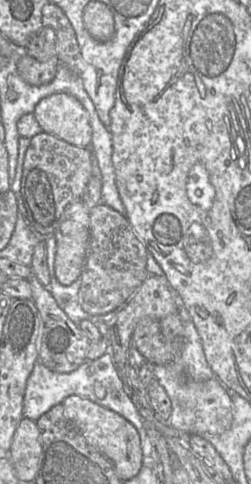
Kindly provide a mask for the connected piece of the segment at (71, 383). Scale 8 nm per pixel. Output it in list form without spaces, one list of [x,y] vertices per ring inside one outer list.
[[[109,353],[95,360],[85,360],[82,365],[70,373],[52,371],[38,360],[26,383],[23,399],[24,417],[36,421],[41,415],[53,406],[61,404],[70,395],[77,395],[91,400],[118,413],[132,425],[136,425],[139,429],[142,428],[145,433],[148,432],[146,427],[149,427],[150,422],[140,415],[130,397],[125,393],[122,381]]]

